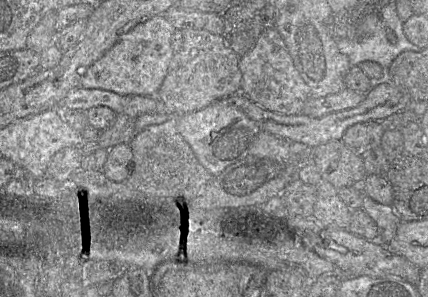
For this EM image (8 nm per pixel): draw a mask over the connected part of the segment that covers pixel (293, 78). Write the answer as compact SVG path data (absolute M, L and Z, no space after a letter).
M276 28L264 29L255 46L240 58L239 69L242 74L240 92L270 111L286 115L301 114L304 104L311 97L310 87L296 69Z

